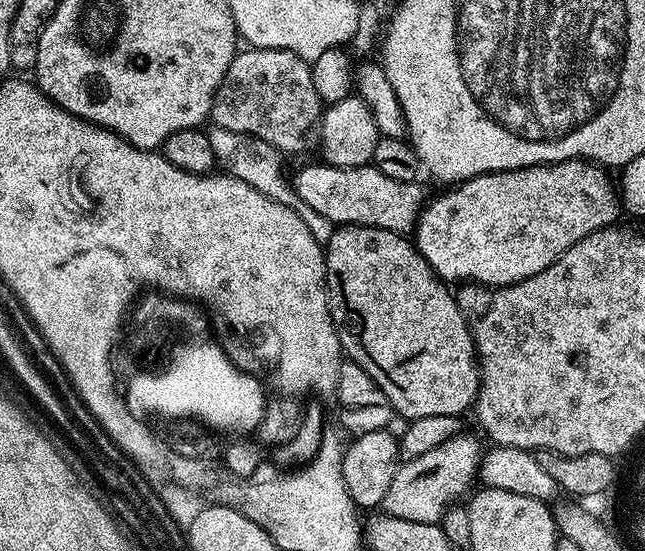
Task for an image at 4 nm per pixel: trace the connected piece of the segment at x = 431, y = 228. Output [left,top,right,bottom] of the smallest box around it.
[414,160,622,289]

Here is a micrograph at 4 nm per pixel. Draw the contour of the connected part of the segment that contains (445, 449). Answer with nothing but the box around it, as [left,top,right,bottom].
[382,434,482,524]

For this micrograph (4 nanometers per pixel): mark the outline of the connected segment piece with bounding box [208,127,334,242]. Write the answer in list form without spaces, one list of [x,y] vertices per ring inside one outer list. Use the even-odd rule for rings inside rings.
[[[213,127],[208,132],[208,137],[216,155],[216,163],[227,175],[246,182],[246,186],[254,186],[258,194],[266,194],[266,198],[274,198],[274,202],[282,202],[282,206],[290,206],[290,210],[294,210],[294,214],[298,214],[298,218],[302,218],[302,222],[310,226],[310,234],[314,234],[316,240],[327,242],[331,239],[333,224],[322,218],[322,214],[318,214],[318,210],[313,210],[307,202],[302,202],[302,198],[298,198],[289,177],[287,175],[284,177],[284,164],[280,161],[283,159],[274,146],[262,142],[262,138],[254,138],[250,134],[218,127]]]

